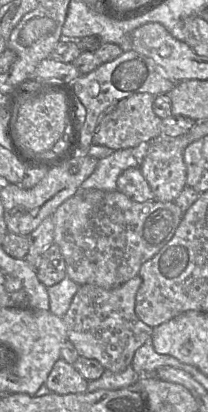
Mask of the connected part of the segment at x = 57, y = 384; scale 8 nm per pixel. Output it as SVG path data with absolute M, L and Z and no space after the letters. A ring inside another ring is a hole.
M59 359L54 364L45 384L52 393L65 395L87 392L89 381L73 365Z

